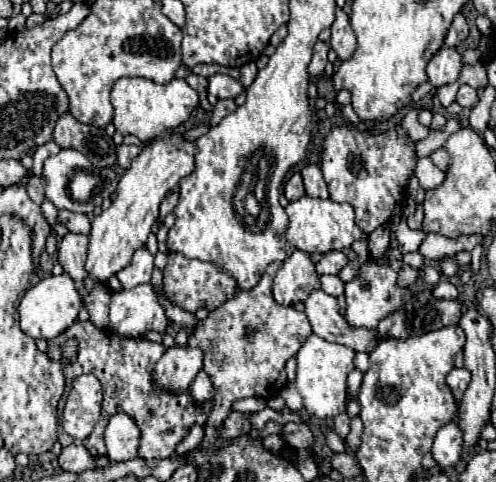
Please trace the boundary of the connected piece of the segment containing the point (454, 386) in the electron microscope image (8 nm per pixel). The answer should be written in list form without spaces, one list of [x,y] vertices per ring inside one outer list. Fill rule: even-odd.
[[[454,367],[454,369],[448,373],[446,383],[448,383],[448,387],[452,389],[452,393],[454,393],[456,401],[460,401],[460,397],[462,397],[462,393],[464,393],[464,389],[466,389],[466,387],[468,387],[468,383],[470,383],[470,371],[468,371],[468,369],[464,369],[464,367],[460,367],[460,369],[456,369],[456,367]]]

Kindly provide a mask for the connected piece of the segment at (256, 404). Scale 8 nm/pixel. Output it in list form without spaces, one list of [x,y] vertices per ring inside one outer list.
[[[250,397],[235,401],[231,408],[233,411],[257,412],[265,409],[266,407],[266,400],[258,399],[258,397]]]

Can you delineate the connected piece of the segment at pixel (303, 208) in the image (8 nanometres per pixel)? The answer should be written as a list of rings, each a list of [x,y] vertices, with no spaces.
[[[300,197],[286,207],[290,217],[290,227],[286,231],[286,239],[292,247],[306,251],[306,253],[328,253],[328,251],[342,251],[350,249],[356,239],[366,239],[360,227],[354,223],[354,209],[348,203],[336,203],[332,199],[314,199],[314,197]]]

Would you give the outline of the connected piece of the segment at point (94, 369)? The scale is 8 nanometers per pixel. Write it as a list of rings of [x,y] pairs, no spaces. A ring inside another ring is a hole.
[[[76,321],[72,327],[68,327],[62,335],[56,339],[48,341],[50,351],[48,355],[54,361],[62,361],[64,373],[66,373],[66,385],[70,385],[70,379],[76,379],[78,375],[92,373],[100,379],[102,389],[104,389],[104,403],[102,403],[102,417],[96,423],[94,431],[84,439],[84,447],[94,455],[102,457],[106,455],[106,445],[104,445],[104,429],[108,425],[108,419],[116,413],[128,413],[130,417],[136,419],[136,423],[142,429],[142,439],[140,439],[140,449],[138,455],[142,459],[164,459],[174,455],[176,445],[188,435],[190,427],[194,423],[204,425],[208,413],[200,411],[196,407],[196,401],[190,397],[190,393],[168,393],[168,391],[156,391],[152,387],[152,369],[156,361],[162,357],[166,347],[162,343],[152,343],[148,339],[126,339],[126,337],[116,337],[116,333],[108,329],[98,329],[90,321]],[[68,339],[78,341],[78,353],[74,361],[64,361],[62,347]]]

